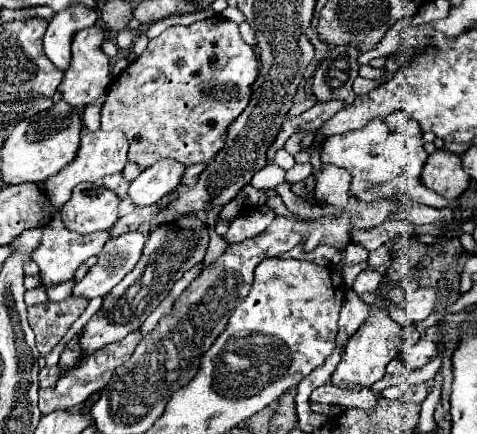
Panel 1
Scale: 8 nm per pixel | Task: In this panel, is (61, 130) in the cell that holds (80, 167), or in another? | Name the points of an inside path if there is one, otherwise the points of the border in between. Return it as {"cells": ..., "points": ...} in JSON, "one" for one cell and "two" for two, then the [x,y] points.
{"cells":"two","points":[[41,186],[47,178],[57,174],[61,168],[64,168],[70,161],[74,160],[83,130]]}

